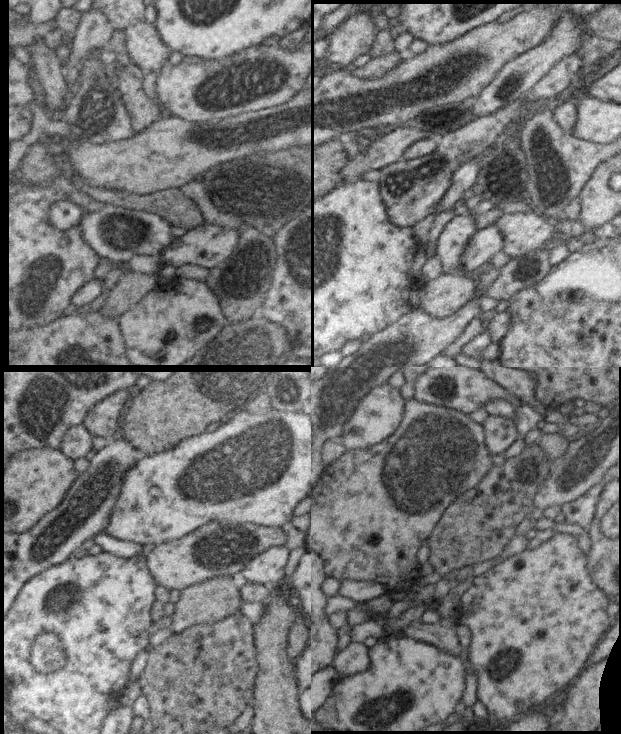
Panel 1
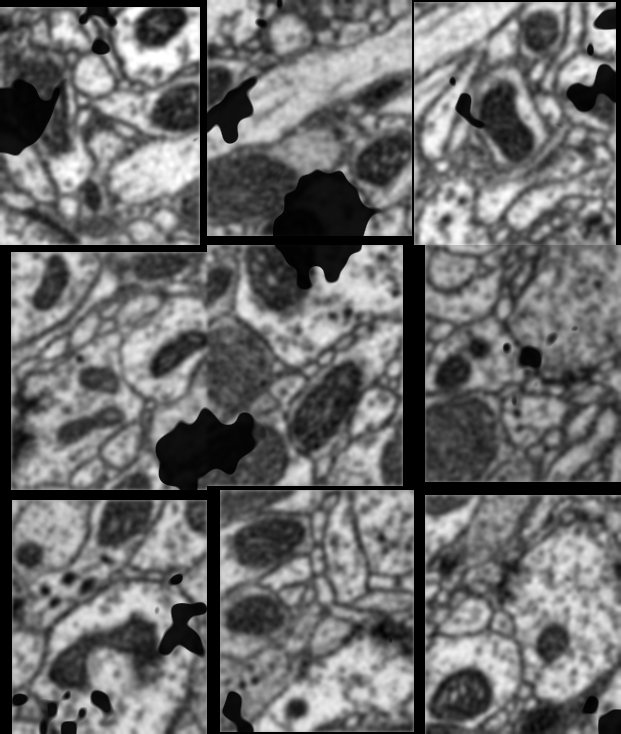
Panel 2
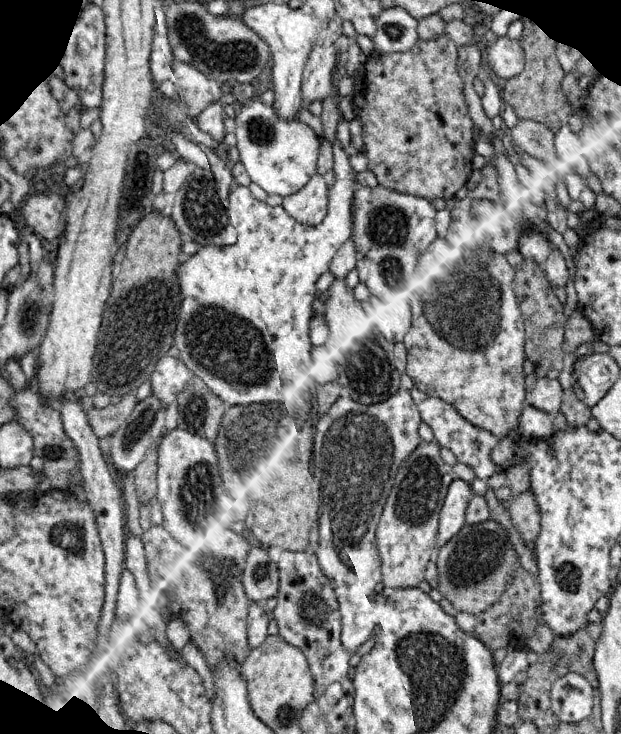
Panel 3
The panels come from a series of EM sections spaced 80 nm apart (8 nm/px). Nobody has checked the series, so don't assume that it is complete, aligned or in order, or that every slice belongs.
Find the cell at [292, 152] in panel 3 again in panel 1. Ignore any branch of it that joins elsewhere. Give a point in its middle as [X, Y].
[455, 237]

